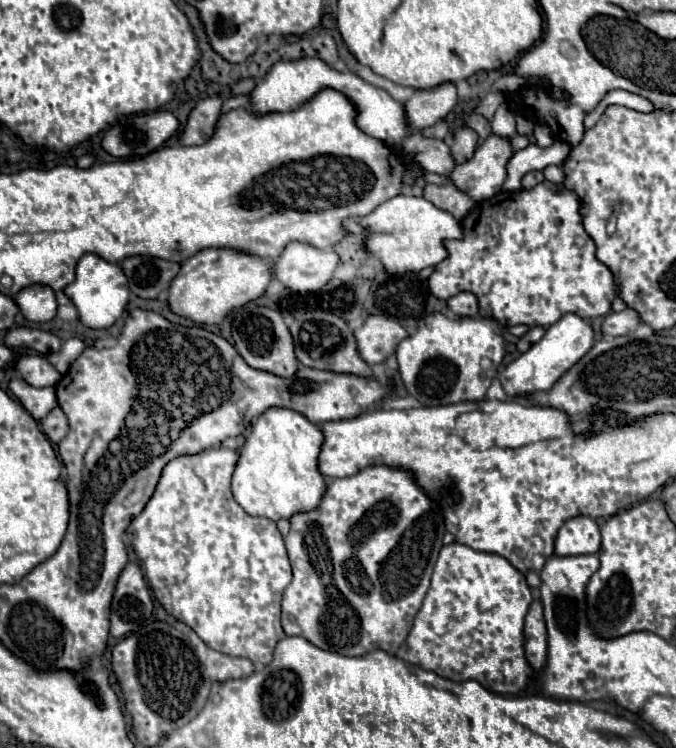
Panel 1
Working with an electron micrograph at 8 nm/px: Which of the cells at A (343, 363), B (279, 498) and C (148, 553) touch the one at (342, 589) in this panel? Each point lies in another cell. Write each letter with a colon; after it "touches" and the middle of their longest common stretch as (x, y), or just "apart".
A: apart
B: touches (314, 507)
C: touches (286, 587)

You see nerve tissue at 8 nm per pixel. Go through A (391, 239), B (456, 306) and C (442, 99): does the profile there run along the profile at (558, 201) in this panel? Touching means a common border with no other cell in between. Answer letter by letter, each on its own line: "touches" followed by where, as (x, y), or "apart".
A: touches (445, 246)
B: touches (473, 295)
C: apart

